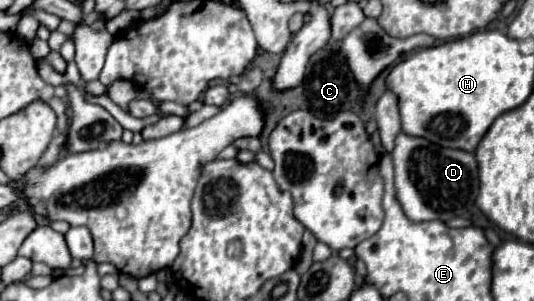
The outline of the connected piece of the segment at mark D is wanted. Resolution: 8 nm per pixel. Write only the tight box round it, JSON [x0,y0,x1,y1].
[391,133,479,221]

